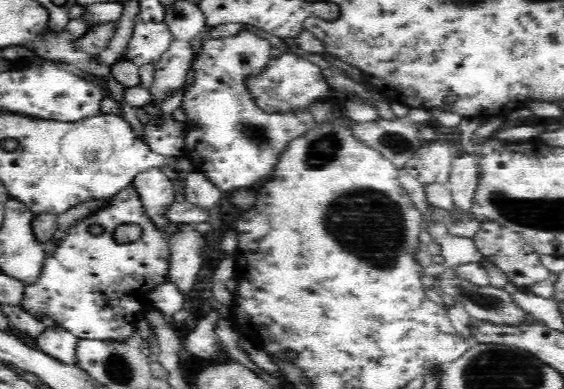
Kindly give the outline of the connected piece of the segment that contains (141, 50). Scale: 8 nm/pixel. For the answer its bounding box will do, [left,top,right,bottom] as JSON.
[123,19,174,66]

